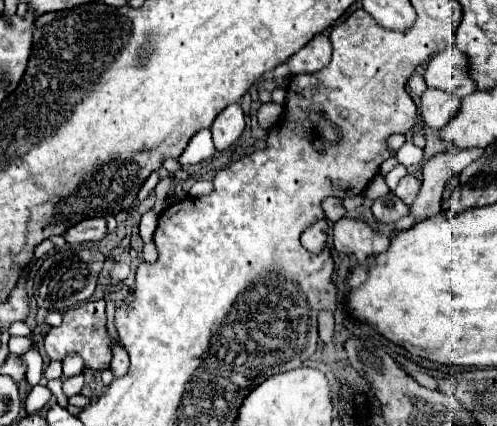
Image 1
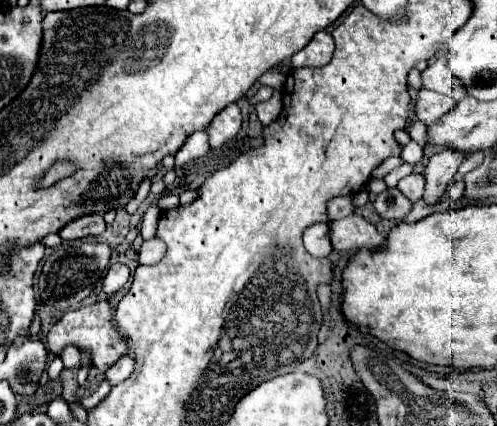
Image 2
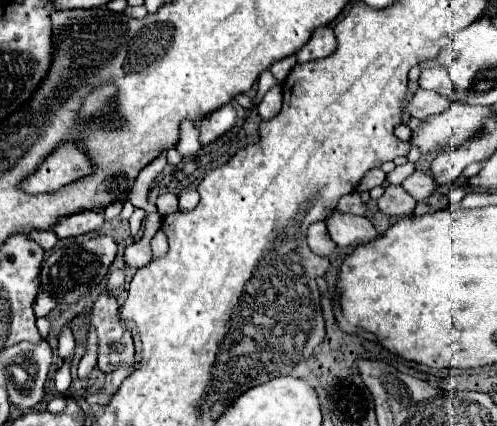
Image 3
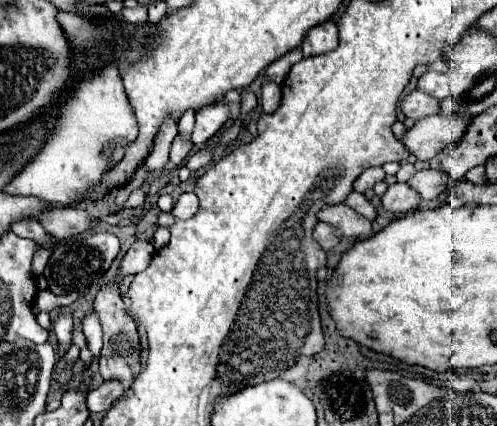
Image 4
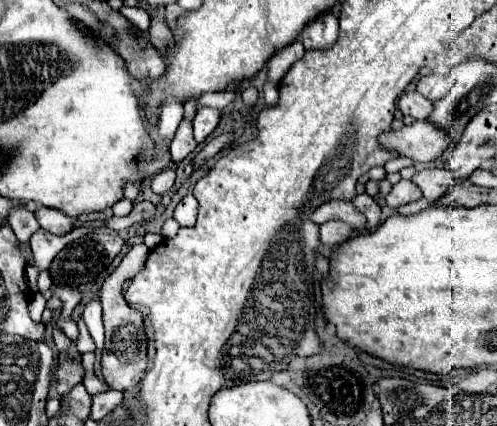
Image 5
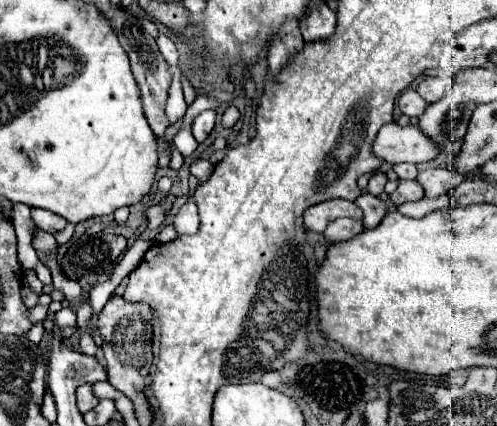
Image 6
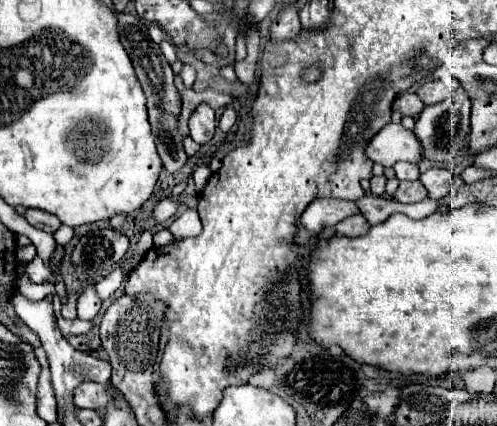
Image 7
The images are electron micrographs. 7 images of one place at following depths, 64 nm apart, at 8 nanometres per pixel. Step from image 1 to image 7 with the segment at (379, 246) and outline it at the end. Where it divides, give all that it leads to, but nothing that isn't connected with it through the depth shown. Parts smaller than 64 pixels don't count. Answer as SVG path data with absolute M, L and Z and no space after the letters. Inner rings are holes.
M318 198L304 210L304 214L300 216L300 224L310 232L320 234L326 226L334 226L340 220L358 212L360 210L354 202L338 198Z

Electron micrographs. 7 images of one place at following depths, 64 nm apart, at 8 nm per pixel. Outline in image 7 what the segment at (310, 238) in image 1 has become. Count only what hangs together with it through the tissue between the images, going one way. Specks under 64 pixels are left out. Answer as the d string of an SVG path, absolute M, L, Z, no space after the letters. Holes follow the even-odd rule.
M362 214L348 216L348 218L344 218L340 224L336 224L336 234L350 236L350 238L364 236L368 230L370 230L370 224L368 224L368 220L366 220Z

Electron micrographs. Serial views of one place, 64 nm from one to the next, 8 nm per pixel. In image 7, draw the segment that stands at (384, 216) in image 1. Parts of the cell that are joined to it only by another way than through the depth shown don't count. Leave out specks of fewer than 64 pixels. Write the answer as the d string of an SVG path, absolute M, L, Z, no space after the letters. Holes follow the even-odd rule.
M418 180L416 182L400 182L400 186L398 186L396 194L394 194L394 198L398 202L420 202L426 196L428 196L428 192L426 192L424 184L418 182Z

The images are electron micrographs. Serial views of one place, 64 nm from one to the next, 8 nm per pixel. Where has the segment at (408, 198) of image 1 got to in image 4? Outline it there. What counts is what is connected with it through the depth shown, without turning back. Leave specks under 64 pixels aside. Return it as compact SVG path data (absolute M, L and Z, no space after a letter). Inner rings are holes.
M426 168L426 170L418 170L410 180L408 184L412 188L416 188L416 192L420 192L422 200L436 200L450 184L448 176L440 170L434 170L434 168Z

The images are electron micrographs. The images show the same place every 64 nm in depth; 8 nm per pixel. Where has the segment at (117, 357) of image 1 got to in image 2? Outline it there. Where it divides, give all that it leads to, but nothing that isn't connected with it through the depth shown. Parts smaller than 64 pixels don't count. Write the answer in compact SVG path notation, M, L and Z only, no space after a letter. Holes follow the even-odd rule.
M122 356L108 372L106 372L106 378L110 382L110 386L116 386L118 382L126 380L134 370L134 360L130 356Z

